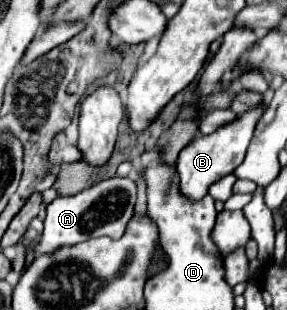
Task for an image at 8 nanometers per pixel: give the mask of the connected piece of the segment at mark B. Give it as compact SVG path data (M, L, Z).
M262 101L262 103L246 109L234 121L228 121L226 125L222 125L218 131L214 131L210 135L196 137L190 145L186 145L186 149L182 149L182 153L178 155L176 169L180 173L180 189L186 197L202 199L214 181L232 173L242 163L242 157L246 155L246 149L250 145L250 137L254 135L254 125L258 123L258 117L262 117L264 107L266 107L266 103Z

